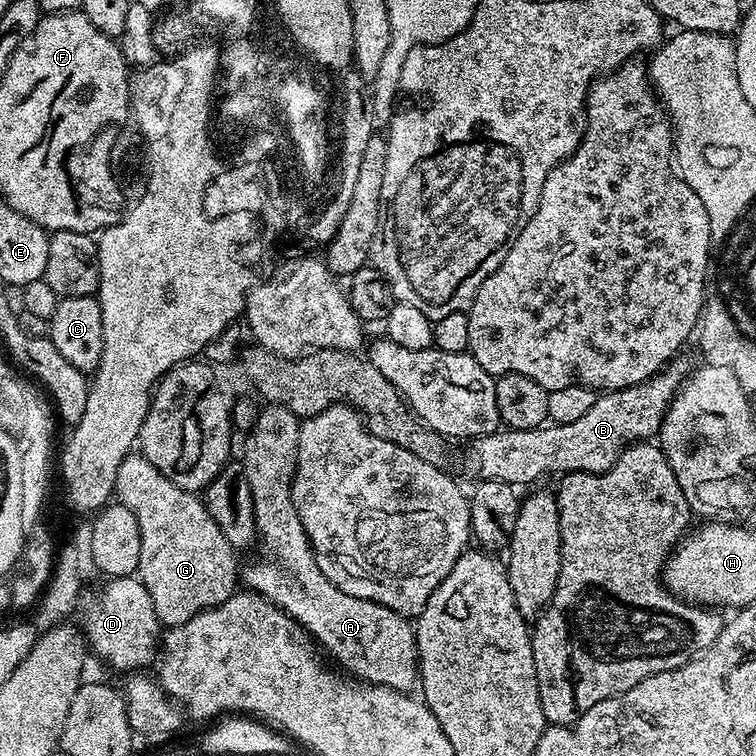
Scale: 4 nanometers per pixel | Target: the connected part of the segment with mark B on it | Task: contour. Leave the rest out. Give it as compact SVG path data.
M669 363L667 367L629 388L597 395L594 406L569 424L552 424L530 430L497 430L475 437L472 460L481 481L497 480L513 486L532 484L543 472L605 472L632 444L648 442L659 433L664 416L686 380L686 372Z

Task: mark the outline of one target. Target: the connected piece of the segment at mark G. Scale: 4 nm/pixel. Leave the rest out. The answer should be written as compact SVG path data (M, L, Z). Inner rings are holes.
M130 454L116 468L115 499L134 518L138 518L138 530L142 534L142 558L138 578L146 586L146 594L150 594L150 602L154 602L156 617L161 625L173 628L179 624L188 624L199 612L226 602L238 588L238 568L236 572L237 553L226 542L222 530L210 518L208 509L199 495L182 490L170 482L155 466L139 454Z

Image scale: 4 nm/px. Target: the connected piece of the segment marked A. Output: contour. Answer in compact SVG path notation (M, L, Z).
M265 403L263 407L257 411L256 422L247 433L242 467L246 482L250 482L250 498L254 498L258 540L261 545L264 543L264 552L273 561L260 560L245 572L243 569L243 583L245 580L251 591L271 600L291 616L326 656L328 651L327 659L337 660L332 662L345 673L365 684L380 684L395 692L411 693L418 684L413 621L378 602L354 598L338 590L322 574L292 497L301 417L280 404Z

